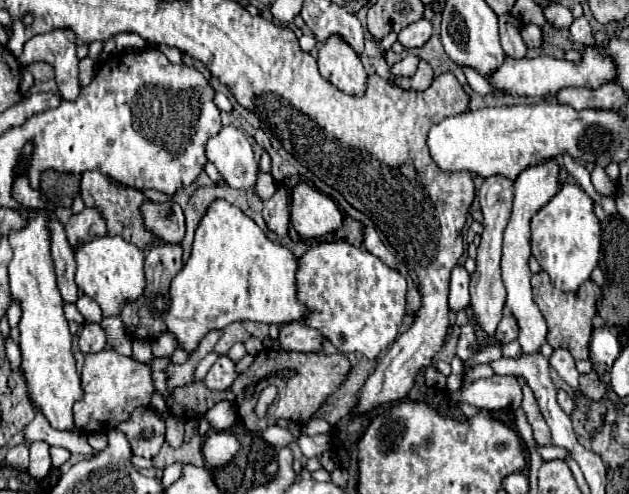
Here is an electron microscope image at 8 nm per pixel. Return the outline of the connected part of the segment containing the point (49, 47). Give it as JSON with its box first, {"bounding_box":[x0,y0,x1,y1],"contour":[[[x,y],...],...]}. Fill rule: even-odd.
{"bounding_box":[17,30,79,100],"contour":[[[53,30],[49,34],[33,36],[25,42],[21,56],[17,58],[23,68],[33,62],[49,62],[57,74],[57,86],[63,100],[77,100],[79,78],[77,78],[77,56],[75,56],[75,34],[71,30]]]}

